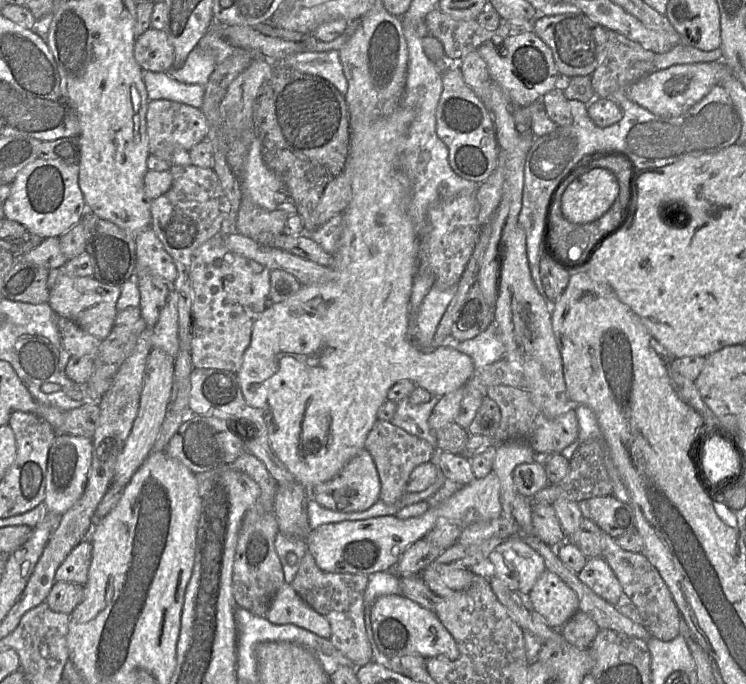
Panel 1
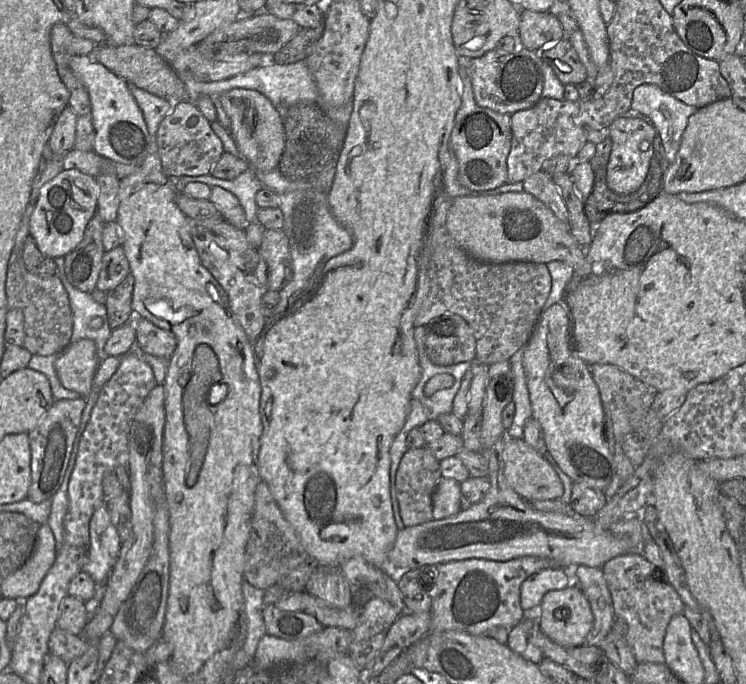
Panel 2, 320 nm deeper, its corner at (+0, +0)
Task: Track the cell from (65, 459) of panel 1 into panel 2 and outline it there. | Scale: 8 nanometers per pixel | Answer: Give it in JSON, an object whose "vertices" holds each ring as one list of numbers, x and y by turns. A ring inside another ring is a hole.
{"vertices":[[106,503,93,513,89,523,89,537,88,559,82,569,93,578,96,585,101,585,107,582,121,548,121,540]]}

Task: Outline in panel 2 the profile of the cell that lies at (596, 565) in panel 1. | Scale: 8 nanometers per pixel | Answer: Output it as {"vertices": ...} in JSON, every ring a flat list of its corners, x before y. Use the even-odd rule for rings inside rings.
{"vertices":[[640,554,614,557,601,568,611,593,615,617,627,623,625,640,638,663,665,664,663,641,673,616,683,613,685,605,668,583,665,572]]}

